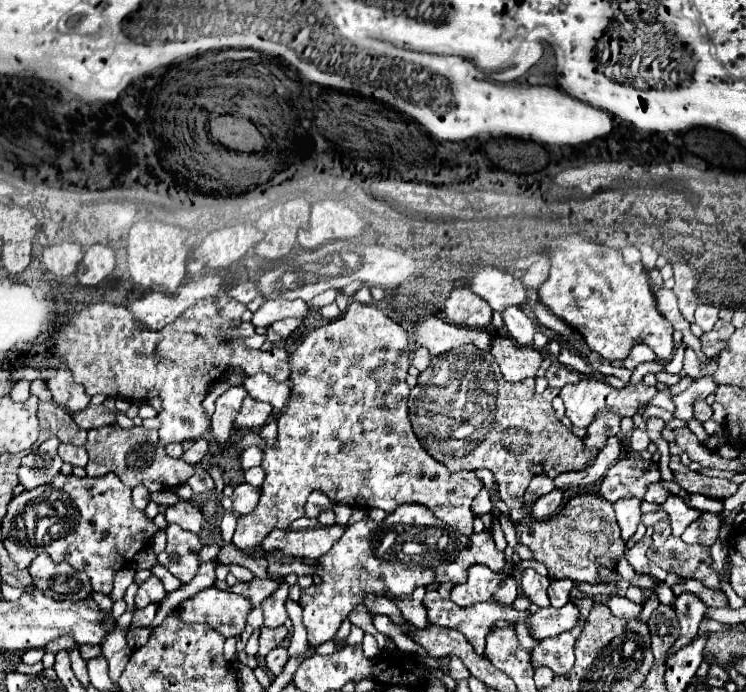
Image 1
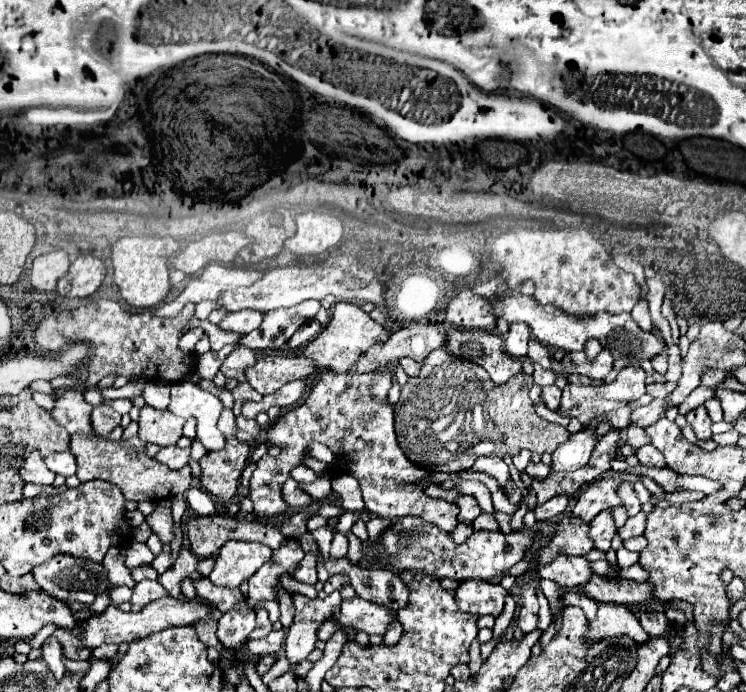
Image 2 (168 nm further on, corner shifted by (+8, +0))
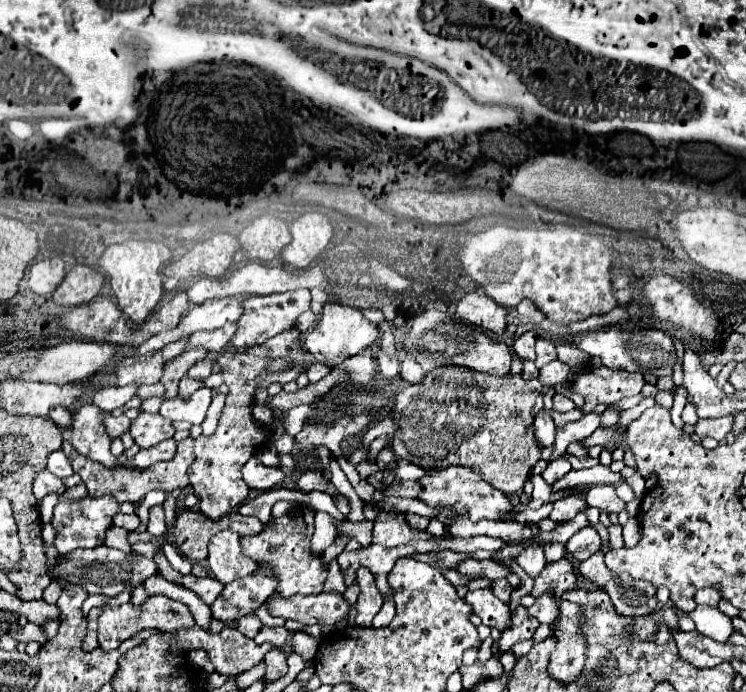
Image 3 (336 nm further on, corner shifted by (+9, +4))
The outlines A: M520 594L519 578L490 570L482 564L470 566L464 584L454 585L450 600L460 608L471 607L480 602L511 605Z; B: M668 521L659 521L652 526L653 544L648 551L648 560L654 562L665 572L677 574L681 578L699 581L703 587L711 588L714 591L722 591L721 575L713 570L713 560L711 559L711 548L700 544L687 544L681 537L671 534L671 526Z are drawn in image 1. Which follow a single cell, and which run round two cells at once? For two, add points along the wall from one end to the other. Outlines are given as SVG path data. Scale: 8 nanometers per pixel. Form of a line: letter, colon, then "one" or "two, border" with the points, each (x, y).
A: one
B: one

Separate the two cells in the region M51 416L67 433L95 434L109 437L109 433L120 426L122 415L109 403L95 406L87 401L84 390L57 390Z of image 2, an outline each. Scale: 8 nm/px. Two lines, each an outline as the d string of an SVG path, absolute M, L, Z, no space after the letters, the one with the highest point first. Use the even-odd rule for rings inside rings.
M57 390L51 416L67 433L94 434L90 425L90 412L93 405L84 396L84 390Z
M109 403L94 406L90 412L90 425L93 433L97 436L109 437L109 433L120 426L122 415L113 410L113 406Z

